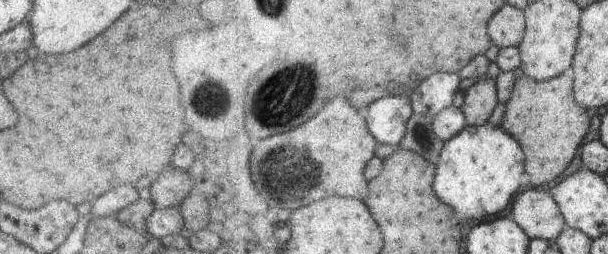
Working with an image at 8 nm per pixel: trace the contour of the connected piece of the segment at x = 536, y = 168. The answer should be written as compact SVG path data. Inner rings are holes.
M563 74L549 82L537 82L529 76L523 76L517 82L517 88L509 102L509 112L503 126L511 134L517 134L525 146L533 186L543 186L557 180L567 170L567 164L571 166L589 134L591 114L589 108L577 102L573 84L575 80L569 74Z

